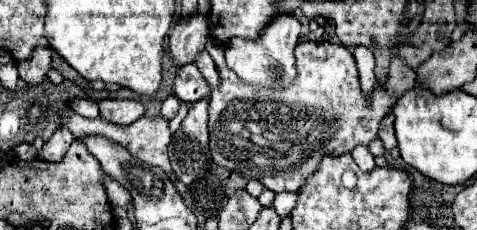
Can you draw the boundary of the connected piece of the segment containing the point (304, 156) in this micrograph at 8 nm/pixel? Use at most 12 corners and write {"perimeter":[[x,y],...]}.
{"perimeter":[[299,42],[289,88],[229,70],[209,94],[213,162],[297,192],[325,152],[377,138],[395,106],[351,50]]}

